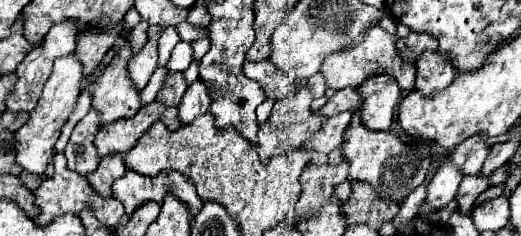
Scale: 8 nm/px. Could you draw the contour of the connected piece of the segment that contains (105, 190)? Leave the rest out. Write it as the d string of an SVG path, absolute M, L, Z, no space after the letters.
M111 154L111 158L107 158L107 162L99 162L99 168L87 176L87 182L91 184L95 194L99 194L101 198L111 198L111 194L113 194L111 186L123 174L125 174L123 158L119 154Z

